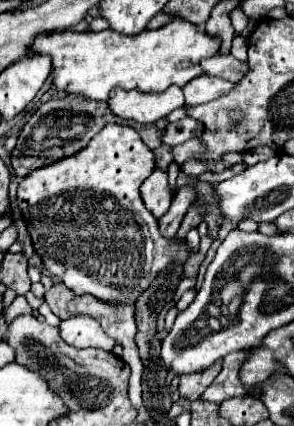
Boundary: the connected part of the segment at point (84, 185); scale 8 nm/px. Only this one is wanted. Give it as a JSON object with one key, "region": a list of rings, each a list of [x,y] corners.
{"region":[[[110,123],[98,135],[94,135],[90,139],[88,147],[82,149],[82,151],[78,151],[78,155],[70,155],[70,159],[60,159],[58,163],[50,163],[50,167],[40,167],[38,171],[34,171],[34,175],[26,175],[26,179],[20,181],[18,195],[16,195],[18,197],[20,213],[22,213],[22,219],[26,223],[28,233],[30,233],[34,251],[40,255],[44,267],[48,269],[48,273],[52,277],[56,277],[58,281],[62,281],[76,295],[94,295],[96,299],[100,299],[104,303],[136,303],[138,301],[138,295],[142,295],[142,291],[146,291],[146,287],[150,287],[150,281],[154,281],[162,271],[166,271],[166,267],[186,265],[188,257],[194,253],[190,249],[190,245],[186,241],[176,239],[176,237],[166,239],[160,233],[158,219],[154,215],[150,215],[150,211],[146,209],[146,205],[142,203],[142,197],[140,197],[140,185],[144,183],[144,179],[148,179],[148,175],[154,171],[154,167],[156,167],[154,153],[146,145],[142,145],[142,139],[140,139],[140,135],[138,135],[138,131],[134,127]]]}

